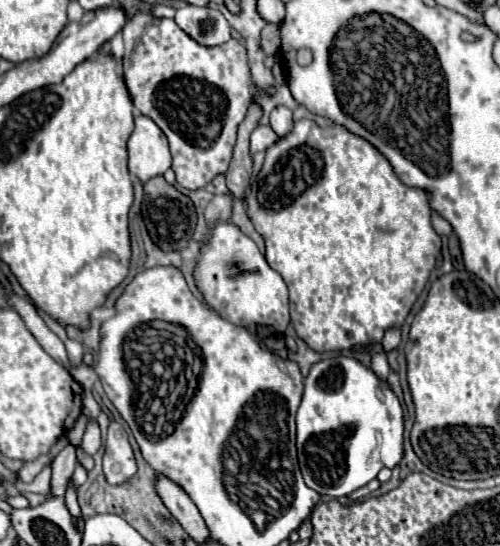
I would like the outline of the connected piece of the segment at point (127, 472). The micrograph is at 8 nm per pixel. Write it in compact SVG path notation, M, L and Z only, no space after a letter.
M111 421L105 455L103 455L103 473L111 485L123 485L137 473L137 463L133 457L133 449L129 445L125 429Z

